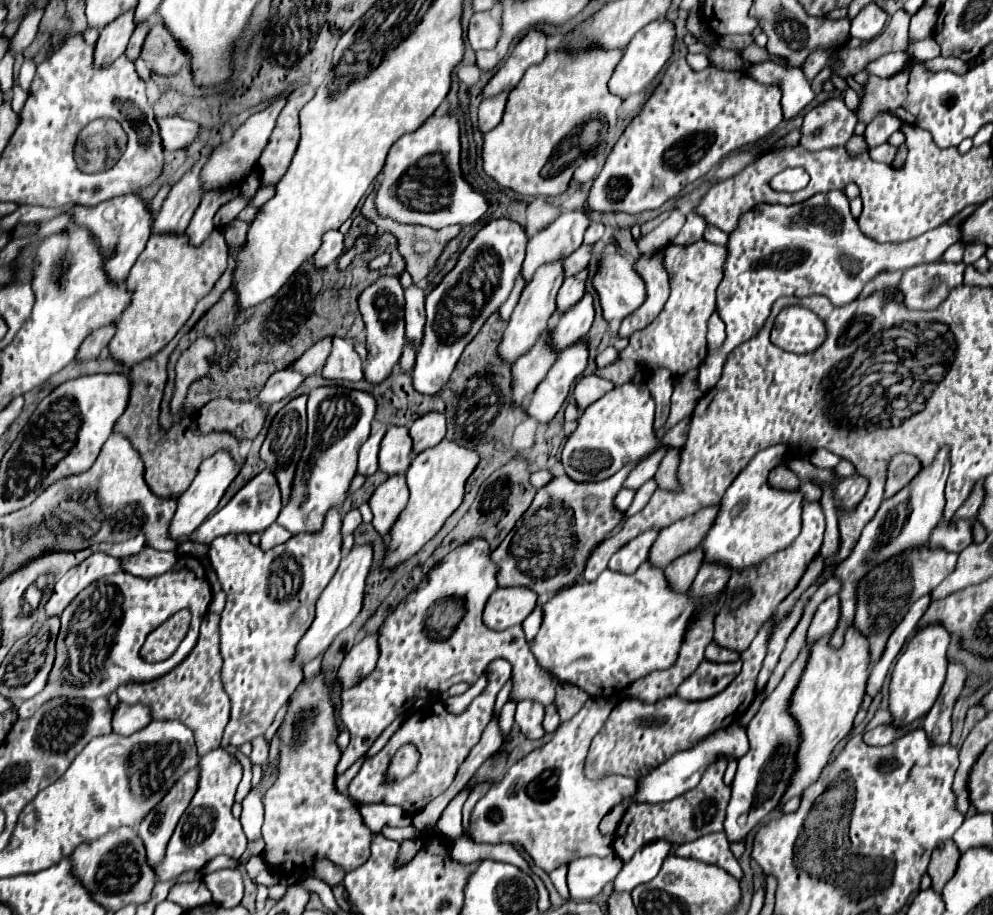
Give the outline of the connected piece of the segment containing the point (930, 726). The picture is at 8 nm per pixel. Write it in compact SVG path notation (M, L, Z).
M948 664L948 674L946 674L946 682L940 690L940 696L936 700L936 704L932 706L932 710L924 716L924 732L930 738L932 744L948 744L950 738L950 716L952 716L952 708L964 688L964 680L966 680L966 670L962 664Z

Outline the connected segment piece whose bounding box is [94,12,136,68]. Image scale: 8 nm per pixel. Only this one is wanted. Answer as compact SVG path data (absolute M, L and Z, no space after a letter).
M132 12L122 14L114 22L110 22L106 28L102 28L94 48L94 64L104 68L104 66L110 66L118 56L122 56L134 28L136 24L132 18Z

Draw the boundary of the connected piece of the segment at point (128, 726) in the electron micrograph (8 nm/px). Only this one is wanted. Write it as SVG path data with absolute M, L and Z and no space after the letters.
M118 704L114 708L114 718L112 718L112 728L114 732L126 736L126 734L134 734L136 730L144 728L150 720L148 708L136 704L136 706L128 706L128 704Z

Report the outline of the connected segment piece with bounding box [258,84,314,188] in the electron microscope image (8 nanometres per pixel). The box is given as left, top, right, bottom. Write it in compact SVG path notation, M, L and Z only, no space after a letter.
M302 84L288 94L286 106L278 116L278 124L272 132L272 138L258 160L260 188L274 186L286 174L300 140L298 112L308 100L312 100L312 96L314 96L314 88L310 84Z

